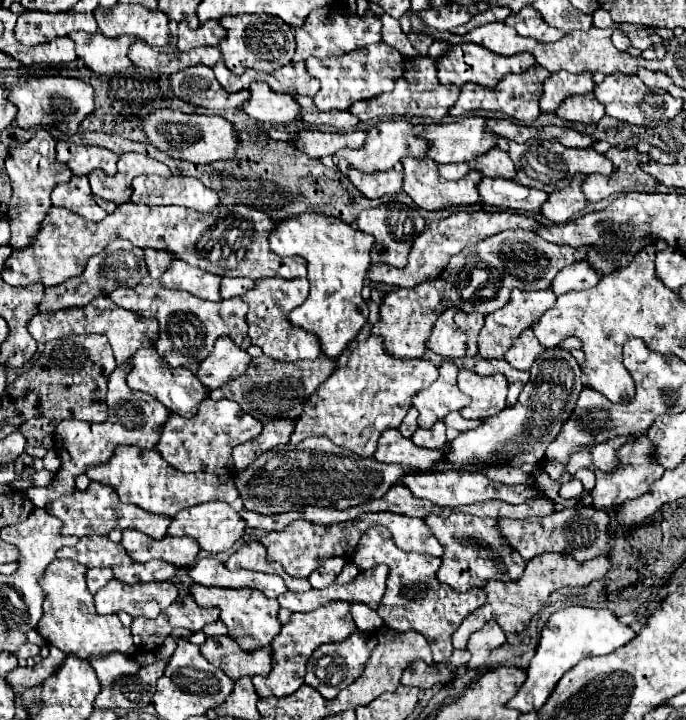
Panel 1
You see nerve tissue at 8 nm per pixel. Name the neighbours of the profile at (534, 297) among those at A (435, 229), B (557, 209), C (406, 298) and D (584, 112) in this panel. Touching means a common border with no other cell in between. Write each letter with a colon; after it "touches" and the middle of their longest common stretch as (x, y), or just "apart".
A: apart
B: apart
C: touches (510, 296)
D: apart

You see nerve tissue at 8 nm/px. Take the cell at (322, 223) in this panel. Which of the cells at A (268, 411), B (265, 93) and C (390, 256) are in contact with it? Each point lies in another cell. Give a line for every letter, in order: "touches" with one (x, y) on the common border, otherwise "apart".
A: touches (327, 357)
B: apart
C: touches (374, 241)

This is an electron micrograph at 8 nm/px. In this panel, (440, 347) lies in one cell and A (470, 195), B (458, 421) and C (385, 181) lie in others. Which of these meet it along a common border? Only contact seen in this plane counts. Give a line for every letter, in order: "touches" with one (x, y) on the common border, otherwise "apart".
A: apart
B: apart
C: apart

